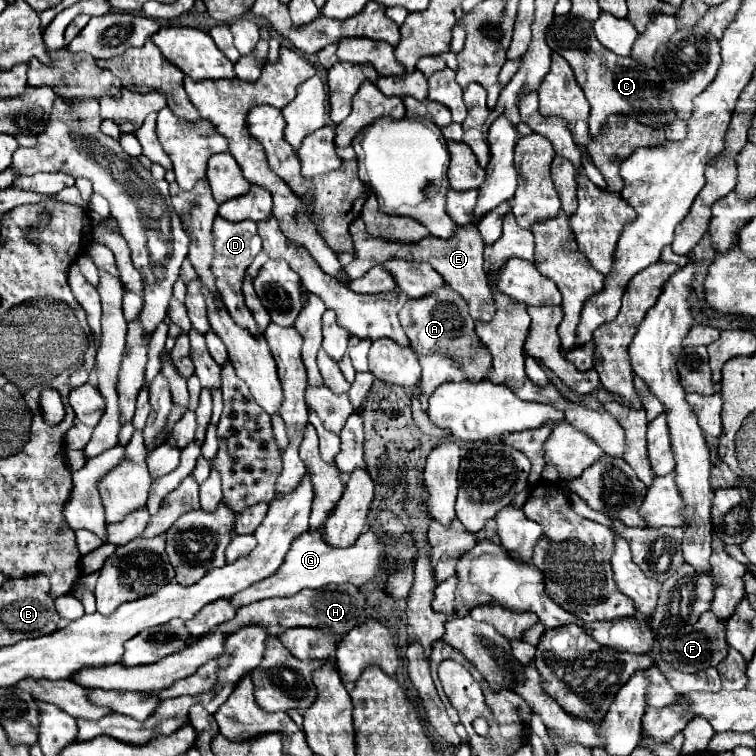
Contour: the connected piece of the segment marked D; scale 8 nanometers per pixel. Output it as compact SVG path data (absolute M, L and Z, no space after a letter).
M217 216L215 224L213 224L213 262L211 262L211 272L215 276L215 286L223 298L223 304L227 306L231 318L243 326L249 328L249 332L253 332L257 338L263 338L261 332L257 332L257 324L253 320L251 310L245 304L243 298L243 280L245 280L245 270L249 268L249 264L253 262L253 258L261 252L261 238L257 236L257 226L253 220L243 220L243 222L229 222L221 216Z

